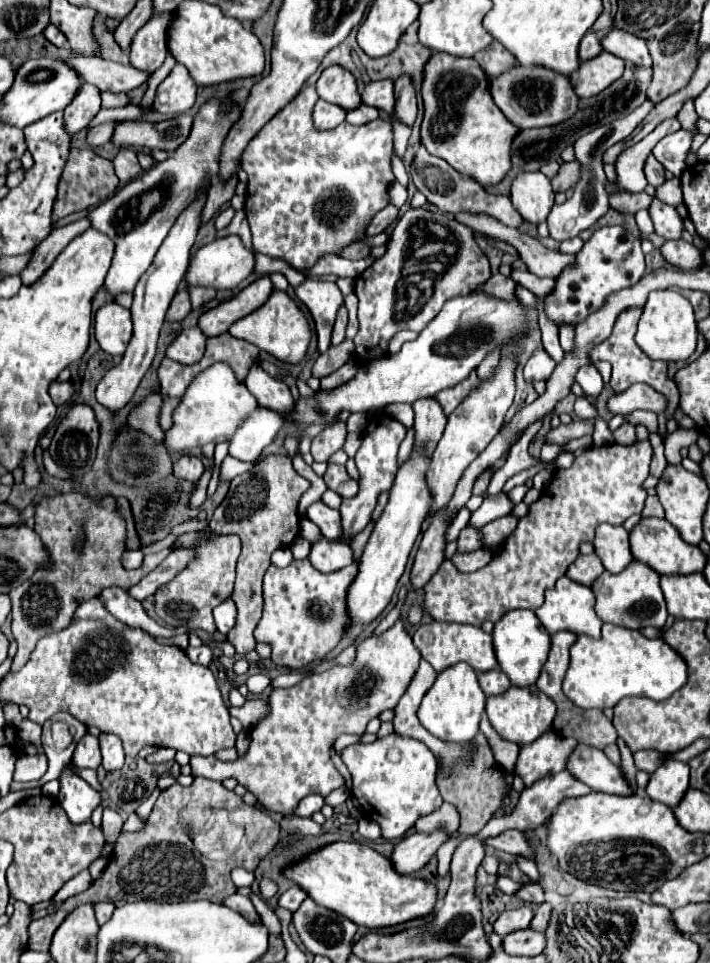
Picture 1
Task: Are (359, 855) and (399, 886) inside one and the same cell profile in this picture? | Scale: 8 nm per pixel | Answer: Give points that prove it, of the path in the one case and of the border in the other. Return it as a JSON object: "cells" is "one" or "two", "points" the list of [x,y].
{"cells":"one","points":[[379,874]]}

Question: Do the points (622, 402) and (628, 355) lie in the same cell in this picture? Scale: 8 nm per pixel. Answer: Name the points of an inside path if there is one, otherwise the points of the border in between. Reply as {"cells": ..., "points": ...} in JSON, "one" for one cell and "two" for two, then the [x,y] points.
{"cells":"two","points":[[616,394],[623,393],[623,391],[626,391],[635,383],[646,383],[655,391],[663,393],[663,395]]}

